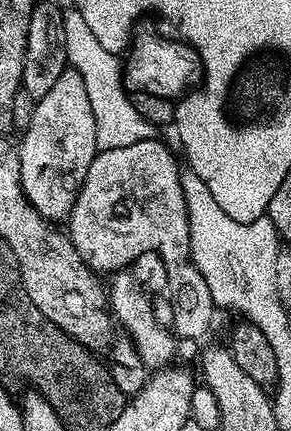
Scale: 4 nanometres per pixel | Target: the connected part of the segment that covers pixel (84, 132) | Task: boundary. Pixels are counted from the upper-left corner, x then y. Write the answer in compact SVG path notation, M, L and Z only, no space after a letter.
M67 69L60 73L59 79L56 80L56 85L52 85L52 89L48 89L48 93L44 93L42 99L37 100L35 105L35 112L32 113L31 124L25 129L24 134L21 136L22 139L22 152L20 158L26 163L42 161L42 151L82 151L82 155L95 155L92 165L88 165L88 173L84 177L84 185L80 189L80 193L76 197L76 201L72 205L68 216L68 224L70 223L70 228L68 228L68 234L72 245L76 249L76 253L80 255L82 260L84 260L89 266L91 271L95 273L103 273L102 271L110 271L109 273L117 273L123 269L129 268L130 262L133 261L137 255L146 255L156 251L157 255L162 261L164 271L166 273L166 283L168 285L168 293L170 295L170 315L172 321L170 320L171 328L173 332L181 339L198 339L204 336L210 329L214 321L214 313L216 313L216 306L210 294L210 290L200 271L190 260L190 245L189 245L189 219L187 217L187 207L185 205L185 199L181 187L181 168L178 167L175 157L172 155L171 151L158 140L158 137L153 137L150 139L142 140L136 142L136 144L126 145L123 148L108 149L107 151L99 150L96 154L97 141L96 141L96 120L92 115L91 102L88 101L87 90L84 89L84 80L80 77L80 73L74 69Z

